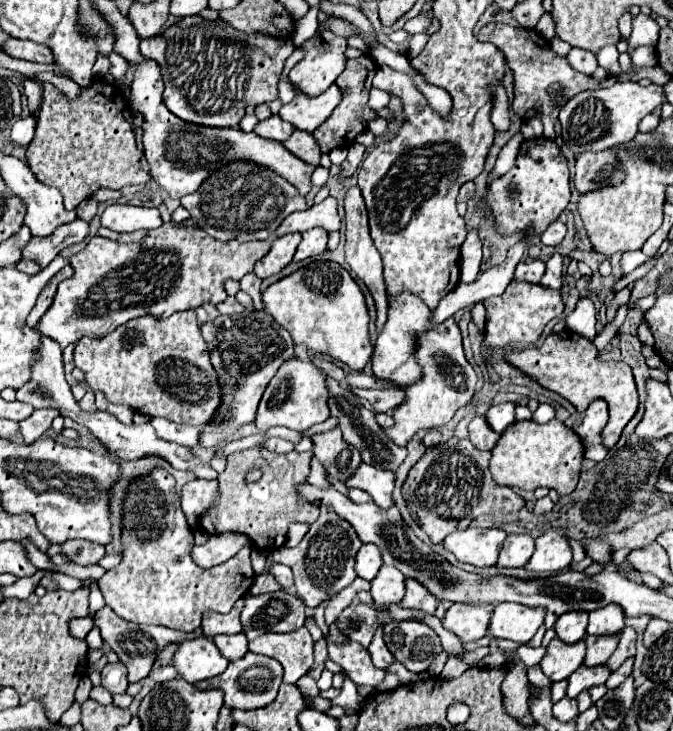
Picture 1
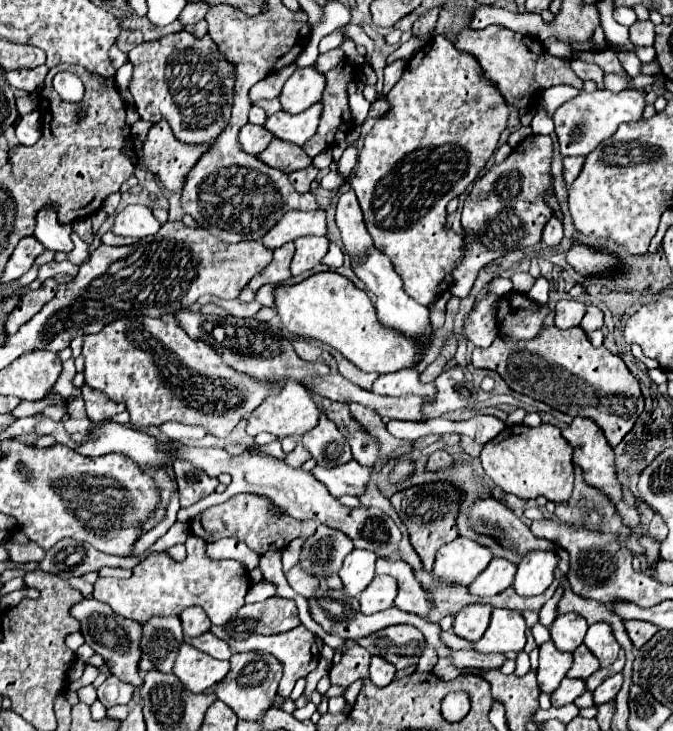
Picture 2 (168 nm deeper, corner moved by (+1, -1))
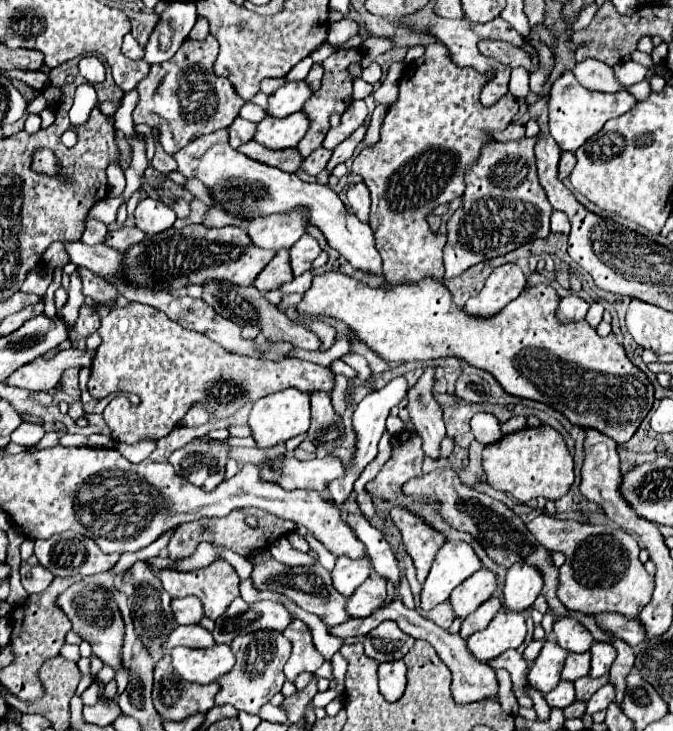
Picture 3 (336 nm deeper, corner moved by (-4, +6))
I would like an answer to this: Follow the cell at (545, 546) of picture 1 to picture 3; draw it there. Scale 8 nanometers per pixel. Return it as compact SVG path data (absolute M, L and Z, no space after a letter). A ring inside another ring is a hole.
M524 562L512 564L506 572L506 580L502 586L502 594L504 594L502 608L508 612L524 612L534 604L542 586L544 582L536 568Z

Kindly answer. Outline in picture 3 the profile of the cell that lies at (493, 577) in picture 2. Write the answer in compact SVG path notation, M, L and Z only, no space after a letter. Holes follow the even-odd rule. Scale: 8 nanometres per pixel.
M478 570L472 578L464 580L464 584L456 586L448 598L454 618L464 620L470 612L474 612L492 592L498 588L496 576L490 570Z

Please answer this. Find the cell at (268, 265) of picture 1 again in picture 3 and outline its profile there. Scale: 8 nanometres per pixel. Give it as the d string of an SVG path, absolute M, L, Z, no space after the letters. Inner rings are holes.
M280 250L280 252L276 252L276 256L268 262L268 266L256 276L254 286L256 286L260 292L268 292L268 290L280 288L282 284L290 282L292 278L294 278L294 276L292 276L292 268L290 268L290 262L288 262L288 250Z

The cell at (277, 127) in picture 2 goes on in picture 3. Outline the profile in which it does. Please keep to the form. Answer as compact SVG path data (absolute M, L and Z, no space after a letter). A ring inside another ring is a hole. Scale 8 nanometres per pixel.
M296 112L282 120L266 116L262 122L258 122L252 140L260 142L262 146L268 146L270 150L286 150L296 148L306 130L308 130L308 118L304 112Z

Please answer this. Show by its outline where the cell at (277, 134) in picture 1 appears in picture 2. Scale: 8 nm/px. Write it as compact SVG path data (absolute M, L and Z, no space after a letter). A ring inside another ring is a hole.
M247 123L241 133L239 133L239 143L243 147L243 151L259 155L269 143L271 143L271 133L267 133L267 129L263 129L263 125L251 125Z

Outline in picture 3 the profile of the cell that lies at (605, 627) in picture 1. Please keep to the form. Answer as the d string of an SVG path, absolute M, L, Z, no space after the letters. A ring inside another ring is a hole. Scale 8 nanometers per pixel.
M594 642L592 648L590 648L590 654L592 654L592 668L588 672L590 678L600 678L604 674L610 672L610 666L616 658L616 650L612 644L602 644L602 642Z

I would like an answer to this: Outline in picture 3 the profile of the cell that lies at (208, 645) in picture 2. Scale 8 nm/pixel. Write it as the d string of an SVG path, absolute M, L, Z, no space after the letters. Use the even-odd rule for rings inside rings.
M198 624L192 626L176 626L168 640L162 642L164 650L172 650L176 646L188 646L188 648L210 648L214 644L214 638L208 630L204 630Z

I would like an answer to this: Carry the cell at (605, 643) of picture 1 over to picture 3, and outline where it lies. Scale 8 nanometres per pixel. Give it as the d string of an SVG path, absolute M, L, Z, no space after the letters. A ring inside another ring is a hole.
M590 652L584 654L568 654L566 662L564 662L564 670L562 670L562 680L574 682L576 678L582 678L588 674L590 668Z

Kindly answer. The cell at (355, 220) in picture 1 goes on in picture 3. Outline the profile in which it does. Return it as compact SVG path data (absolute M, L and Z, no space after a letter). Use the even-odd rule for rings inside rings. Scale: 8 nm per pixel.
M364 182L360 184L352 184L348 188L348 202L354 210L354 214L362 220L362 222L368 222L368 212L370 212L370 192L366 188Z

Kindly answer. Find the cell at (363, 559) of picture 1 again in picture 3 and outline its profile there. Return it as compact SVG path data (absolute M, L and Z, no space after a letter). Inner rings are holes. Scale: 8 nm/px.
M344 556L336 558L336 566L330 572L330 576L336 590L348 598L370 576L370 560L366 556L358 560L344 558Z

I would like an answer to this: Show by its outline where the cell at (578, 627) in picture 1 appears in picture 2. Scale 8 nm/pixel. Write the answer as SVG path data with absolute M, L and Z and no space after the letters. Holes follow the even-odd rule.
M577 613L557 615L555 623L551 625L551 641L559 651L573 653L587 633L587 621Z

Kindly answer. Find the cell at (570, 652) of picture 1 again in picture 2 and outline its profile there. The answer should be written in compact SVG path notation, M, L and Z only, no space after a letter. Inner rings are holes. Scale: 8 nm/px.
M551 641L543 643L539 647L539 669L537 669L537 681L543 693L553 693L559 683L565 679L567 671L571 669L571 657L573 653L563 653L555 649Z

